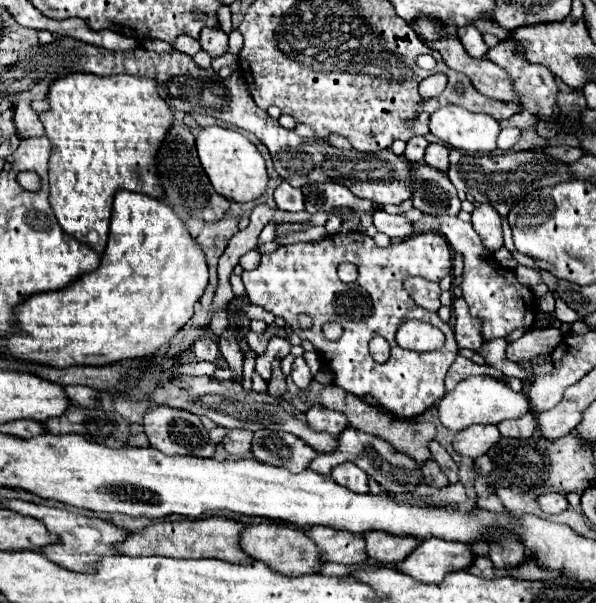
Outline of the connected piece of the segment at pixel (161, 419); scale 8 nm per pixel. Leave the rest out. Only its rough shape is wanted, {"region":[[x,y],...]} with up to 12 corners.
{"region":[[156,406],[144,416],[150,444],[168,456],[214,458],[200,418]]}

